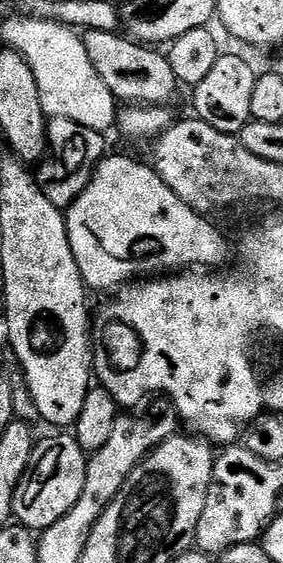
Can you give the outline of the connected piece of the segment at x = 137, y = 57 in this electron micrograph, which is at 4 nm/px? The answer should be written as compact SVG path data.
M84 30L82 37L85 53L89 53L89 61L93 61L93 69L97 69L101 81L105 81L120 104L145 107L167 105L172 102L170 99L174 97L175 90L180 90L181 84L162 50L137 43L126 34L113 31Z

